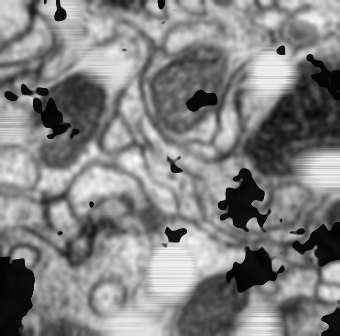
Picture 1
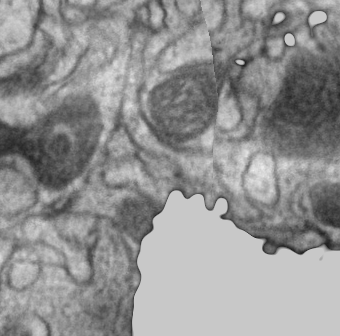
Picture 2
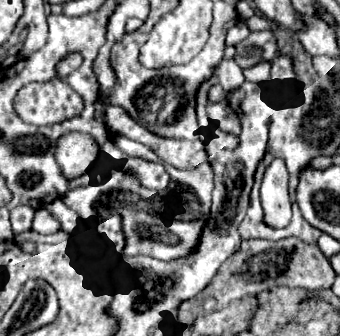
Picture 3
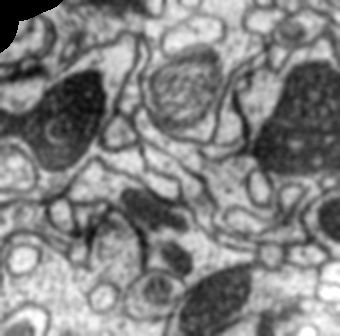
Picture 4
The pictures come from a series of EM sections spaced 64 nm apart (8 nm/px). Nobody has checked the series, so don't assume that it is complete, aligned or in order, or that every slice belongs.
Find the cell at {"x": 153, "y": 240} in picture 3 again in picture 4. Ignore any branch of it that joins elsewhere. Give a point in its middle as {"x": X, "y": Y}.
{"x": 173, "y": 243}

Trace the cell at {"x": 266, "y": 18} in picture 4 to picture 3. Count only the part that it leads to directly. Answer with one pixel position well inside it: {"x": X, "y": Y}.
{"x": 236, "y": 35}

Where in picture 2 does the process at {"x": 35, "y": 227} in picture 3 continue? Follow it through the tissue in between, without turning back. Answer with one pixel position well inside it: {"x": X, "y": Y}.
{"x": 78, "y": 226}

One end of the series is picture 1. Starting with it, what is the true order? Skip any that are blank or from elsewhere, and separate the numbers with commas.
1, 4, 2, 3

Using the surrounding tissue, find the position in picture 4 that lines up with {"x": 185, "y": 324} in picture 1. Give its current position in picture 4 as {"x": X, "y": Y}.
{"x": 185, "y": 324}

